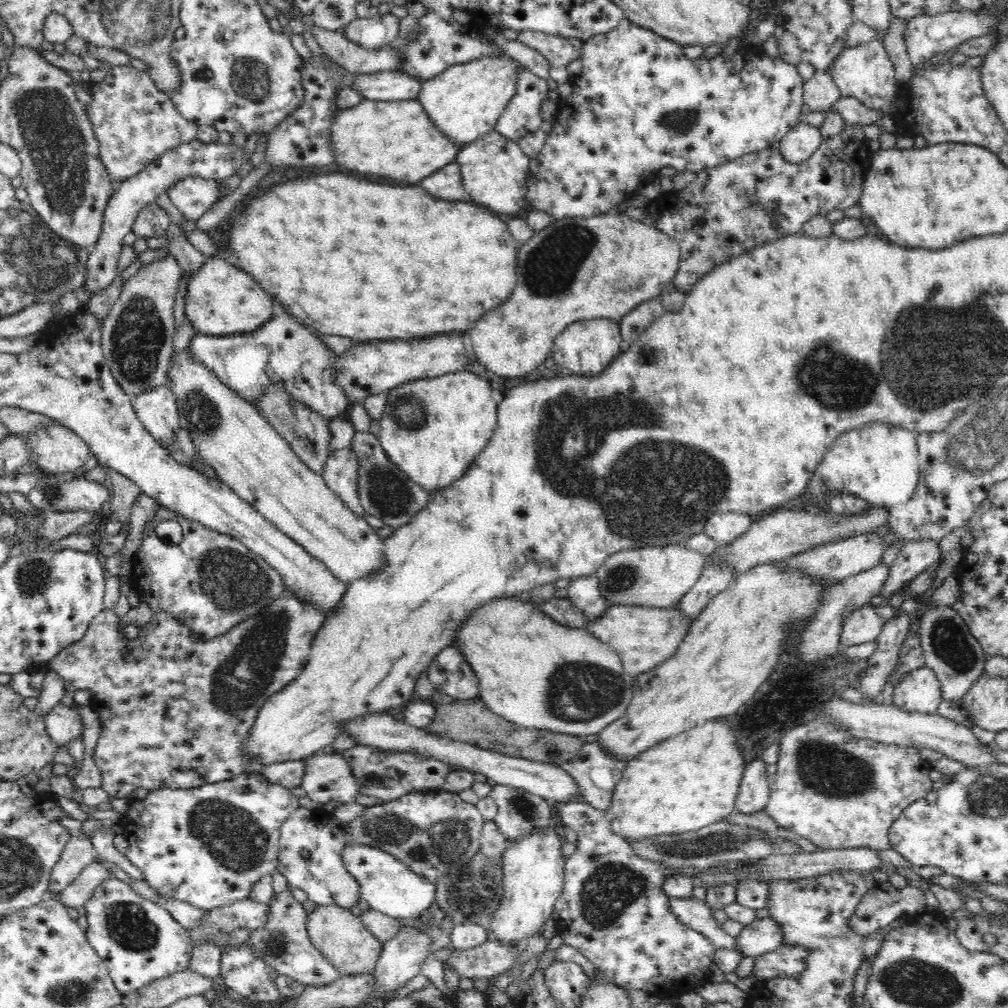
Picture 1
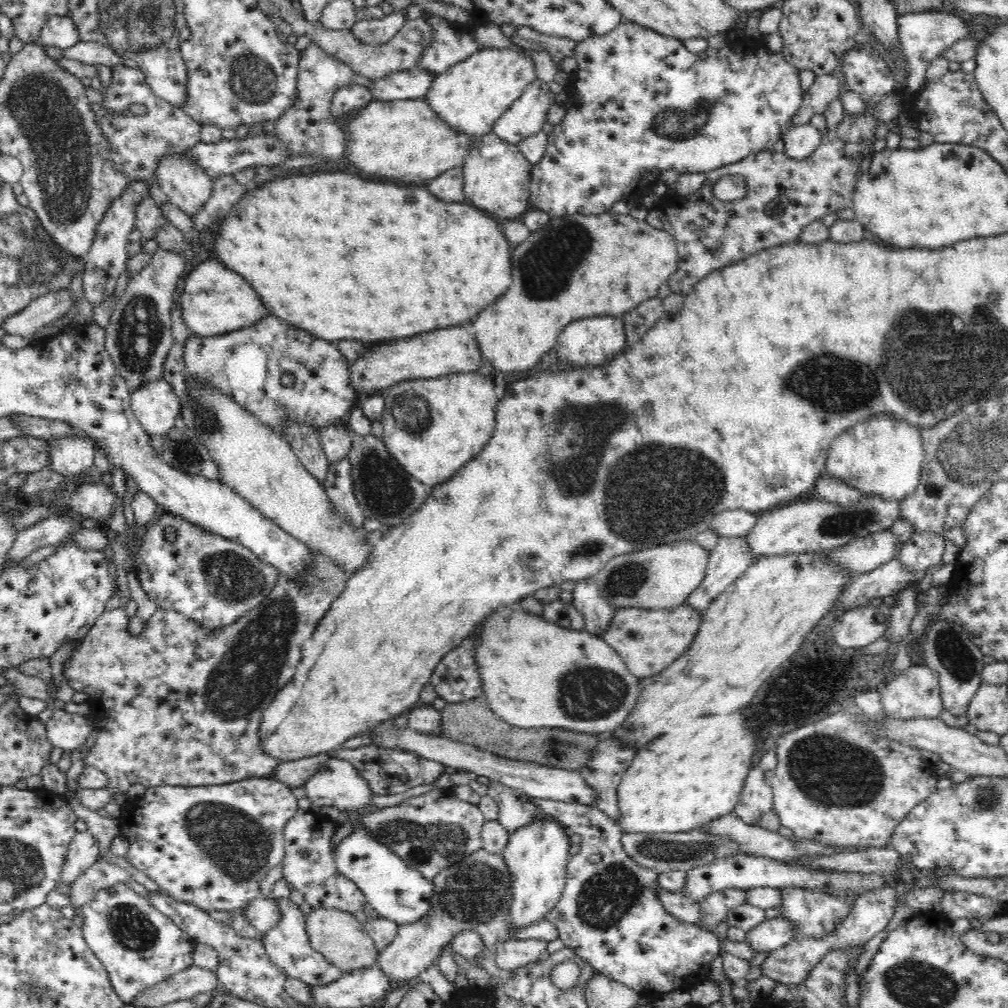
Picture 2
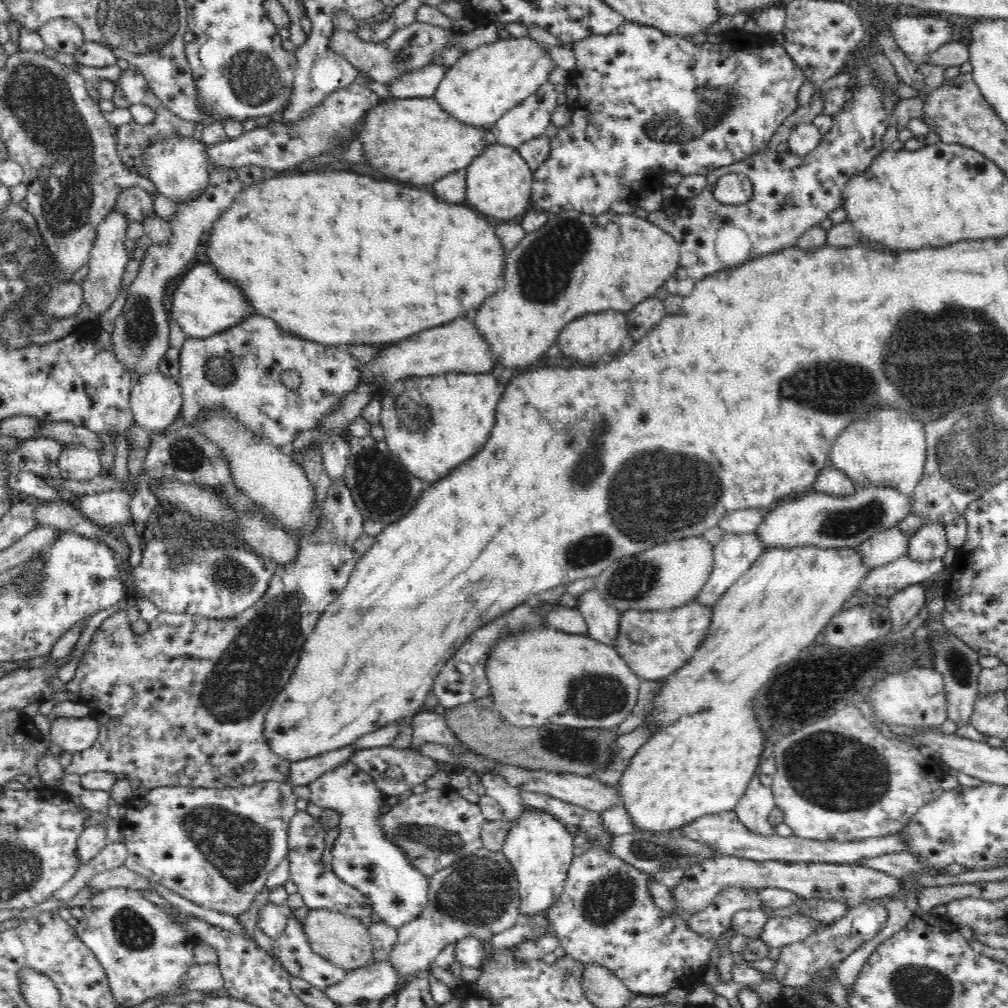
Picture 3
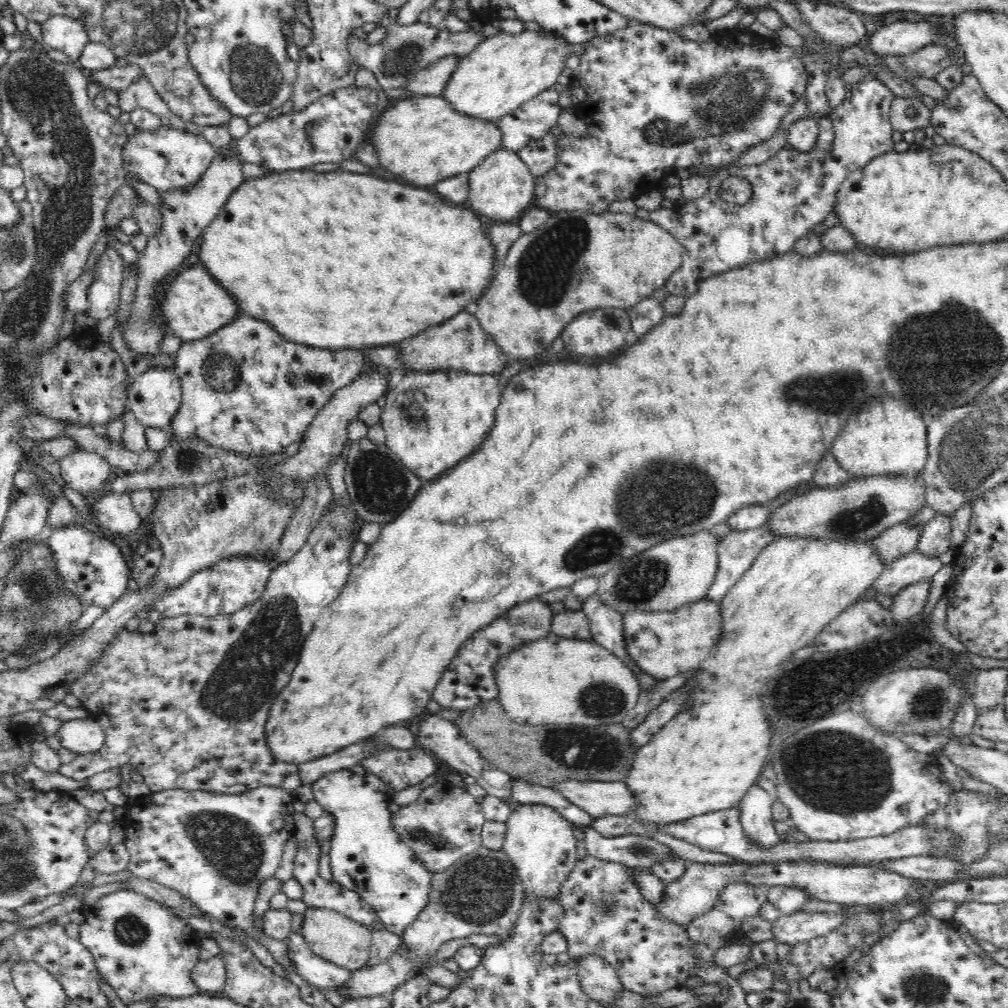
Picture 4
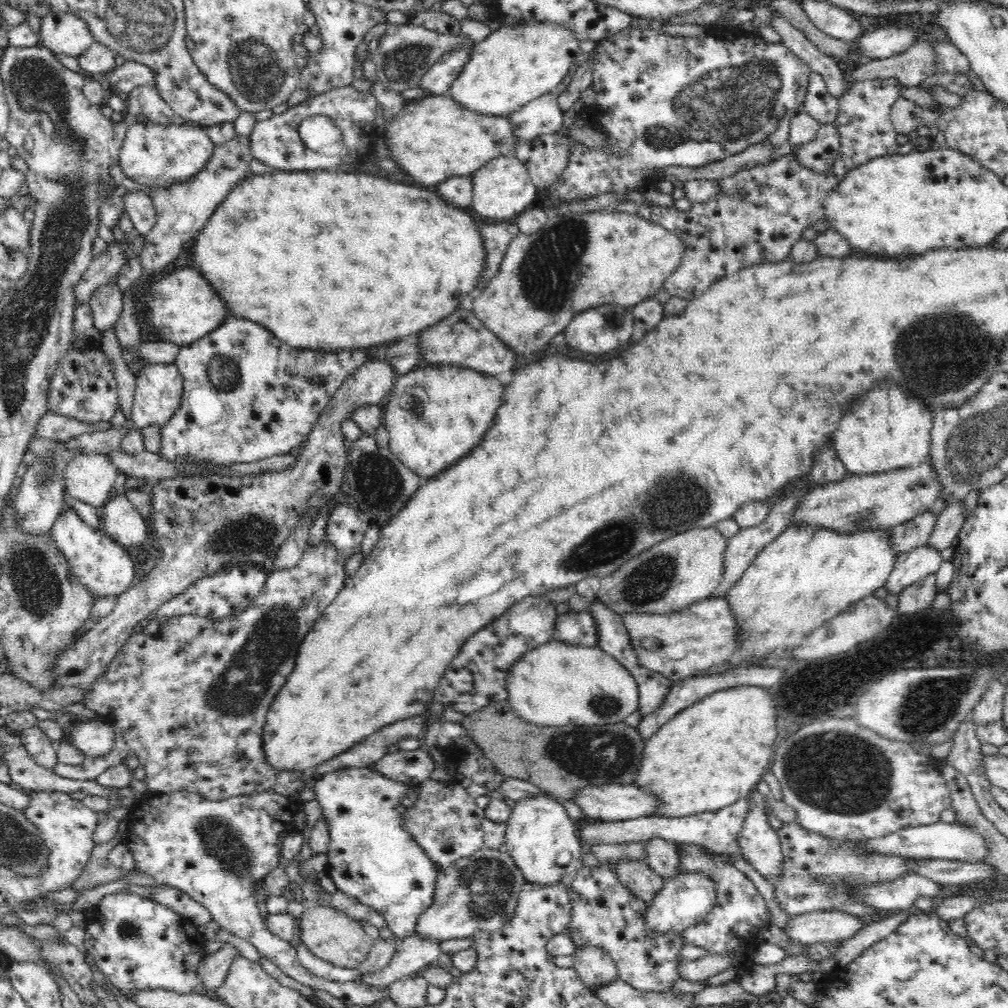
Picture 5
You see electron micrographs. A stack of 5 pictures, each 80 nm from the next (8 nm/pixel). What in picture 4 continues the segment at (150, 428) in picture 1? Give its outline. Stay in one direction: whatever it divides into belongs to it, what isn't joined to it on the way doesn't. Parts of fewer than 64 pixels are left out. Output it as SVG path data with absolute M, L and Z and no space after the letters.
M154 366L134 380L127 404L142 426L164 429L178 413L182 394L175 369Z

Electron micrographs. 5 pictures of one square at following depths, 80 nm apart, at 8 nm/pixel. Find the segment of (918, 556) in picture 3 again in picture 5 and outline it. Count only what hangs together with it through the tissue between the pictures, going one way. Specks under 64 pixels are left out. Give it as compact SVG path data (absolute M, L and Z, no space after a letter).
M965 499L952 501L938 515L939 519L928 545L940 551L953 546L954 539L958 536L970 512L972 510L967 507Z

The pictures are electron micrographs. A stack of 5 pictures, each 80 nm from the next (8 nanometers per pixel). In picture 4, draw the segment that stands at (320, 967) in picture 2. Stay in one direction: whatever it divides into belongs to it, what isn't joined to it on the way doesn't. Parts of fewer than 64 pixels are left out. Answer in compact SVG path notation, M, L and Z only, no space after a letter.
M291 932L287 938L287 954L290 954L298 975L317 988L343 986L352 978L353 972L314 954L300 932Z

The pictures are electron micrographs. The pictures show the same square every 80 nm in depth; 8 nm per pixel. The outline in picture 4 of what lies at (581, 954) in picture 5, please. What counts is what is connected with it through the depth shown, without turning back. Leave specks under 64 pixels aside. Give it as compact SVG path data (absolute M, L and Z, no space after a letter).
M591 953L584 959L575 960L575 962L577 976L584 992L602 1004L612 1004L616 998L616 992L620 992L620 988L623 986L618 972L604 959Z

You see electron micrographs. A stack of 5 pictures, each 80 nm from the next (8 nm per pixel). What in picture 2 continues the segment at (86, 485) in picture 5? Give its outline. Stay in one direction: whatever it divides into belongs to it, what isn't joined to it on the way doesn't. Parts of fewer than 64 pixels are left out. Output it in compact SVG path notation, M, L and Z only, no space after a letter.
M50 439L51 468L68 480L80 477L94 466L97 443L93 439Z

